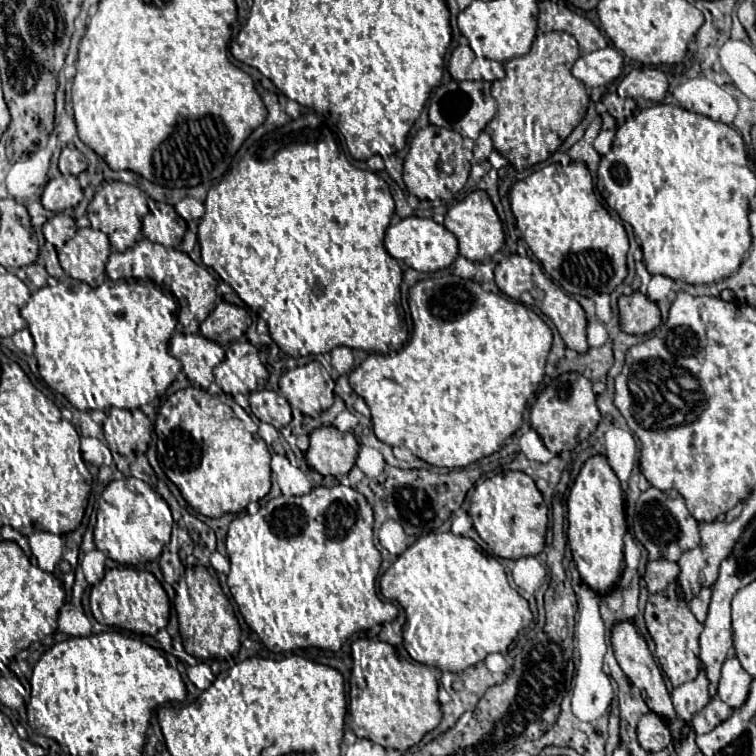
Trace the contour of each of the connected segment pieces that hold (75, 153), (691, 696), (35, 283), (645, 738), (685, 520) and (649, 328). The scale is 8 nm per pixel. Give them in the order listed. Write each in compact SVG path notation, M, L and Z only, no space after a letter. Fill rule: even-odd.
M63 148L61 150L61 156L59 156L59 170L63 172L63 174L73 174L73 176L77 176L77 174L81 174L85 168L87 168L87 158L79 152L79 150L75 150L75 148Z
M699 670L699 676L693 682L685 682L673 690L673 706L679 718L691 722L691 716L697 714L705 704L709 704L709 680L705 670Z
M29 264L19 272L19 278L29 286L29 288L41 288L47 284L47 270L39 264Z
M649 712L637 724L637 740L645 752L659 752L671 744L671 732L655 712Z
M649 488L641 492L637 506L635 506L635 520L633 520L635 538L647 548L649 560L679 560L679 556L687 550L699 546L699 522L689 514L685 500L679 492L661 492L659 488Z
M639 290L619 298L619 314L623 330L635 336L649 334L661 324L661 312L657 304Z

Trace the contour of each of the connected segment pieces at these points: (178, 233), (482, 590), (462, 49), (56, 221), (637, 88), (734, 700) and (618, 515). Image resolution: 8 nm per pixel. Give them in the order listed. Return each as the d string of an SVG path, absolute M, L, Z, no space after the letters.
M148 200L149 212L143 220L143 234L157 244L167 248L175 248L181 244L183 234L187 230L185 220L175 212L175 208L167 202Z
M431 532L415 540L381 576L379 588L387 600L399 602L407 614L407 622L403 626L403 646L409 656L421 664L437 666L439 670L461 672L485 660L487 654L505 654L519 630L527 628L533 620L527 600L509 586L503 566L493 556L485 554L475 540L455 536L451 532Z
M457 46L449 60L449 72L453 80L481 80L481 74L475 66L475 54L469 46Z
M55 214L51 220L47 220L47 224L43 226L43 234L45 234L45 240L49 244L53 244L57 250L63 248L63 244L73 238L77 232L77 226L75 226L75 220L67 214Z
M635 68L619 84L619 96L623 98L645 98L653 102L663 102L669 82L667 76L657 68Z
M729 656L721 670L721 680L717 686L717 696L725 700L731 708L739 708L749 694L751 676L741 668L737 656Z
M591 456L583 464L567 499L567 544L583 584L597 594L609 594L621 578L623 538L627 532L624 502L625 493L605 456Z

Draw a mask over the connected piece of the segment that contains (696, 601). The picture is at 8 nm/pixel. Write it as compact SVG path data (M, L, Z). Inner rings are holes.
M705 586L699 590L699 594L697 594L697 596L693 596L693 598L691 598L689 608L691 608L691 612L695 614L695 618L697 618L699 622L703 622L703 620L707 618L709 602L711 602L711 590L709 590L709 588L705 588Z

